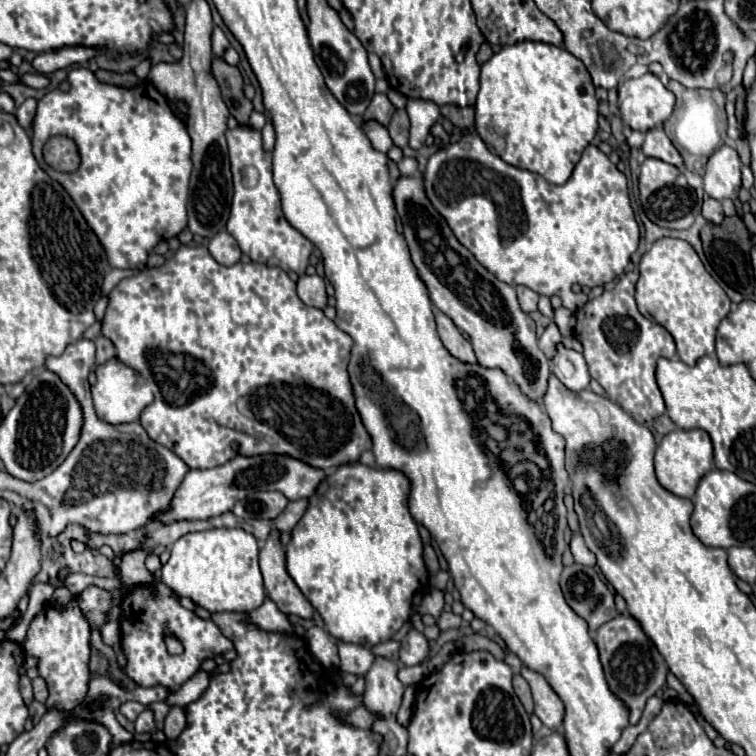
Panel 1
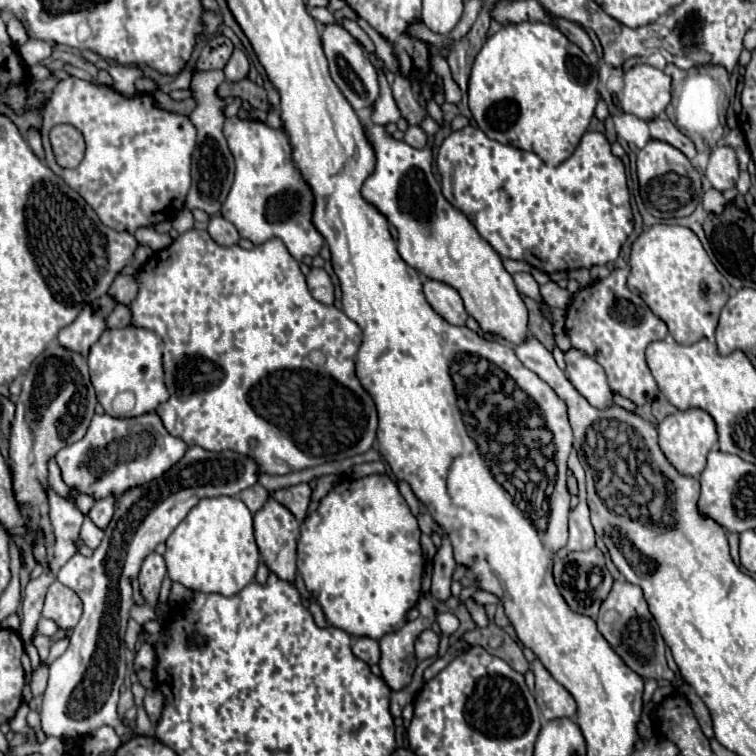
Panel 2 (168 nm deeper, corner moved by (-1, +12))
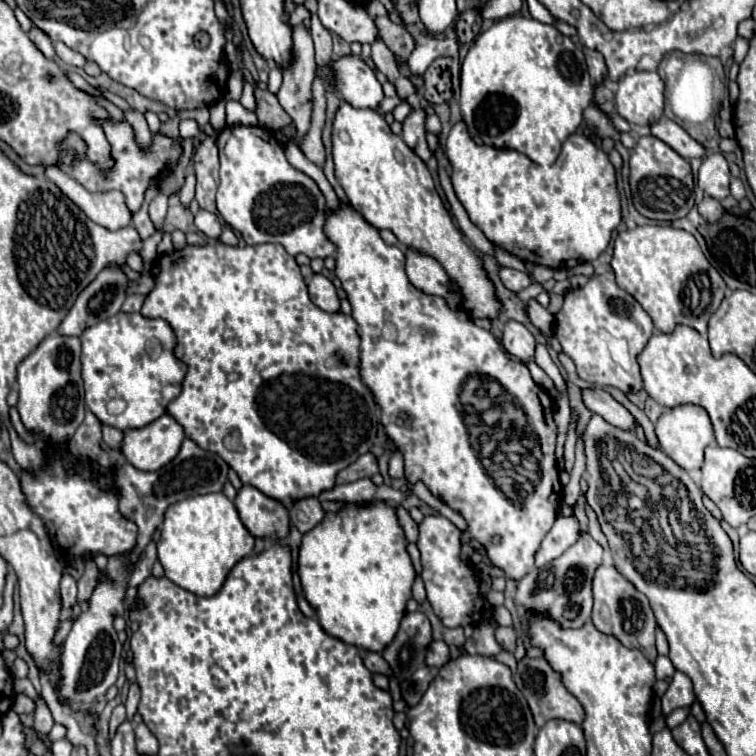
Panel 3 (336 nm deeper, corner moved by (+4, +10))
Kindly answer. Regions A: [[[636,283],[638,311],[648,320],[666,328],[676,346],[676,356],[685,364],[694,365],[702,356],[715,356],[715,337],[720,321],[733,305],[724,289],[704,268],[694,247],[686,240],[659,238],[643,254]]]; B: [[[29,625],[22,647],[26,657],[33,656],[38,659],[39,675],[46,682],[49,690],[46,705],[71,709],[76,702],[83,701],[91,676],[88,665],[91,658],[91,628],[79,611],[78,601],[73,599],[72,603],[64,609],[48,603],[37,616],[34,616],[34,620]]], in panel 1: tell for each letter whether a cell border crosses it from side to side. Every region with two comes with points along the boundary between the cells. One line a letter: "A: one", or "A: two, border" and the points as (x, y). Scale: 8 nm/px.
A: one
B: one

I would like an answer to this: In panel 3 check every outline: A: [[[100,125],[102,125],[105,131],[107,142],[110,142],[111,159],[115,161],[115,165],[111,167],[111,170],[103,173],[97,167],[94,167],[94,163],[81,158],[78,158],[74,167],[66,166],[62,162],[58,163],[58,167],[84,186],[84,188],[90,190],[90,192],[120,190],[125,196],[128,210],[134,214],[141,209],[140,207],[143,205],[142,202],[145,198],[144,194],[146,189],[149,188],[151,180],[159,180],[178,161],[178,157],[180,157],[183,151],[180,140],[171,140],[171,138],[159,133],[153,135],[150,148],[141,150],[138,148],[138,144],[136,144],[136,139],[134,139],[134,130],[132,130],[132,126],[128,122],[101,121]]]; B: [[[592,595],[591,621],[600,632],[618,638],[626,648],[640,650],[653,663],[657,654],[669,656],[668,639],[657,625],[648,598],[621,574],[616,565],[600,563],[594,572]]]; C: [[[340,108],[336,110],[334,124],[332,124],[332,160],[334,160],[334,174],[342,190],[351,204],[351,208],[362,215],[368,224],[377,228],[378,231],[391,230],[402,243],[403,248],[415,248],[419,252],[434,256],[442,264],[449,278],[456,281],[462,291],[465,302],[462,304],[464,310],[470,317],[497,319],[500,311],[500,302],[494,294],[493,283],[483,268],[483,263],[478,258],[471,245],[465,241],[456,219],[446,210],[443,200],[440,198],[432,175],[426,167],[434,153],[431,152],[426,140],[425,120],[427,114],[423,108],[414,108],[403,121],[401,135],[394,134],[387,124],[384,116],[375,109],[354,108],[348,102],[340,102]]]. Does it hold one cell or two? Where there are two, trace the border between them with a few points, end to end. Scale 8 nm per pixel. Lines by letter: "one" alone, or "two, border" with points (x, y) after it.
A: one
B: two, border (656, 624), (654, 626), (654, 644), (657, 653)
C: two, border (401, 135), (402, 140), (424, 163)

